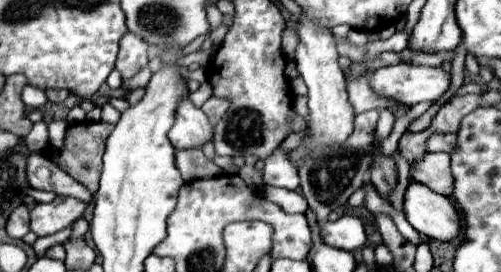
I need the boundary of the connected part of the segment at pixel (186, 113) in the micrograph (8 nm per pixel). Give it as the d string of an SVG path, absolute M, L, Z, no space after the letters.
M183 99L177 107L175 125L169 131L169 137L175 149L203 147L213 141L213 125L199 107L195 107L189 99Z

